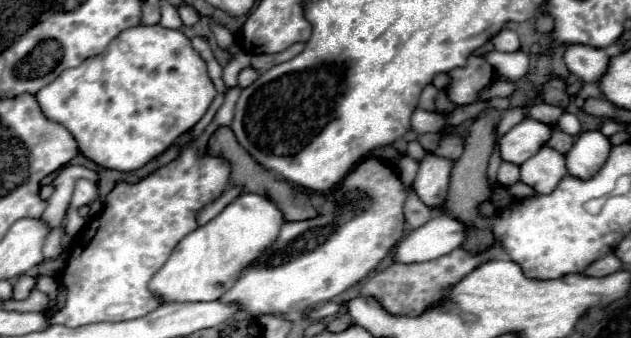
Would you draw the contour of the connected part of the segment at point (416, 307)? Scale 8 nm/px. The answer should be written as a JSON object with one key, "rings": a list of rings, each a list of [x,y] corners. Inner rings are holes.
{"rings":[[[495,239],[495,247],[491,247],[491,251],[483,251],[483,255],[471,255],[471,251],[463,251],[463,247],[459,247],[443,257],[423,263],[393,263],[391,267],[369,277],[361,289],[361,295],[377,297],[383,303],[383,307],[395,315],[419,315],[427,307],[437,305],[445,297],[447,289],[457,281],[461,281],[475,267],[479,267],[489,259],[499,259],[499,257],[505,257],[505,251],[501,243]]]}

